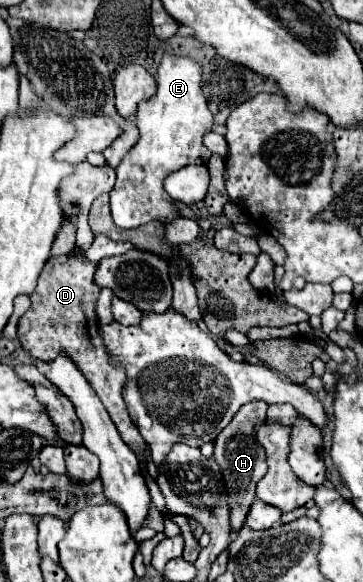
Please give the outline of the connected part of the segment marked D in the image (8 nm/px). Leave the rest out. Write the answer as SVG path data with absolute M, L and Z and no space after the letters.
M85 255L79 257L51 257L37 281L37 289L31 295L31 309L19 319L17 327L17 337L21 341L21 347L35 359L41 361L51 361L55 359L61 351L65 351L83 371L99 399L103 401L107 413L111 415L119 435L123 441L131 447L131 451L139 457L143 465L147 465L149 449L145 439L139 435L135 423L131 421L125 401L121 397L123 383L125 383L125 373L121 367L113 367L109 363L109 353L107 347L101 339L99 331L99 321L95 315L95 301L99 297L99 287L93 283L97 263L91 263Z

